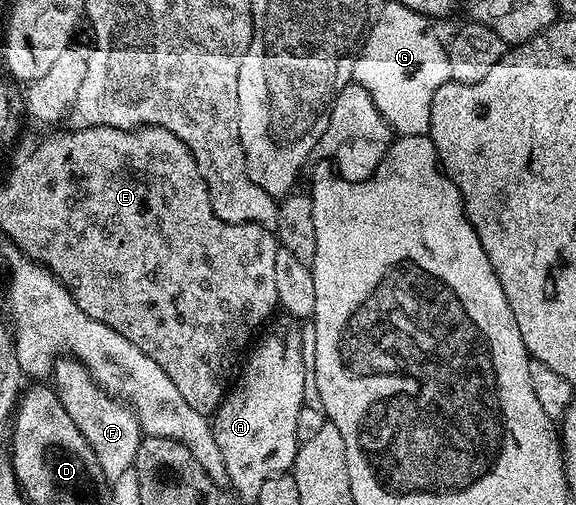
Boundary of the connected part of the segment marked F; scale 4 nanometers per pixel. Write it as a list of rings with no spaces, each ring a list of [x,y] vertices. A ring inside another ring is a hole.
[[[58,360],[53,368],[51,380],[59,402],[63,402],[63,410],[67,410],[67,415],[75,421],[75,426],[79,426],[79,434],[87,438],[87,446],[91,446],[99,462],[99,470],[103,470],[106,480],[112,482],[123,478],[133,466],[135,454],[143,439],[141,426],[132,408],[125,401],[103,391],[93,375],[78,360]]]

